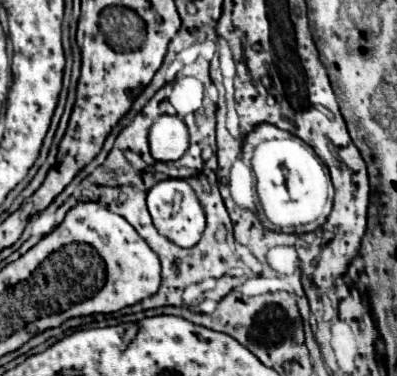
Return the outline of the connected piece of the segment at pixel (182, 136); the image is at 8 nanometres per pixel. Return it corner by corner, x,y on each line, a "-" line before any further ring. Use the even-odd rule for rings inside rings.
161,116
149,132
151,150
187,150
189,130
179,116

